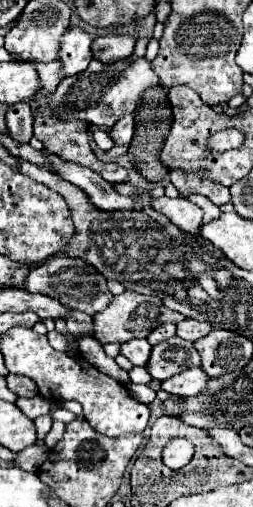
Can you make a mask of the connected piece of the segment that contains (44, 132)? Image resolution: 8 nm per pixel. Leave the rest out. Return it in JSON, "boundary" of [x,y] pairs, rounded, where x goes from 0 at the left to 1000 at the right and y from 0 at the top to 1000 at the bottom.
{"boundary":[[[146,221],[130,252],[138,252],[138,268],[170,280],[186,300],[225,304],[273,320],[344,327],[431,359],[494,359],[502,335],[486,327],[407,323],[375,312],[375,304],[352,292],[336,241],[320,241],[320,237],[241,241],[225,233],[170,233]]]}

